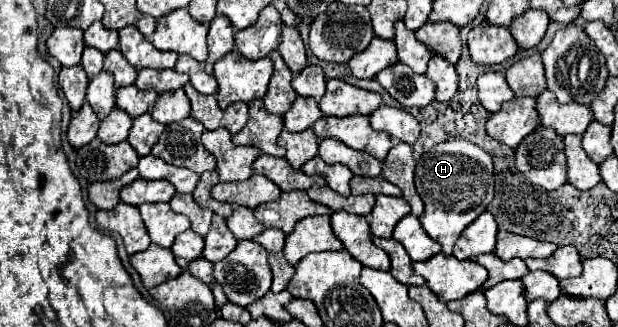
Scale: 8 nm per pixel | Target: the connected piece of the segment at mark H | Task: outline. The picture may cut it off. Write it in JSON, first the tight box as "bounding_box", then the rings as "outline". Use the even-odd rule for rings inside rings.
{"bounding_box":[416,140,494,256],"outline":[[[446,140],[442,144],[436,144],[430,152],[426,152],[418,162],[416,162],[416,190],[426,206],[424,216],[420,216],[422,228],[428,232],[432,240],[436,240],[442,246],[442,252],[446,256],[452,254],[454,242],[460,238],[462,230],[468,228],[492,202],[494,198],[494,168],[492,168],[492,158],[488,152],[478,148],[472,142],[466,140]]]}

